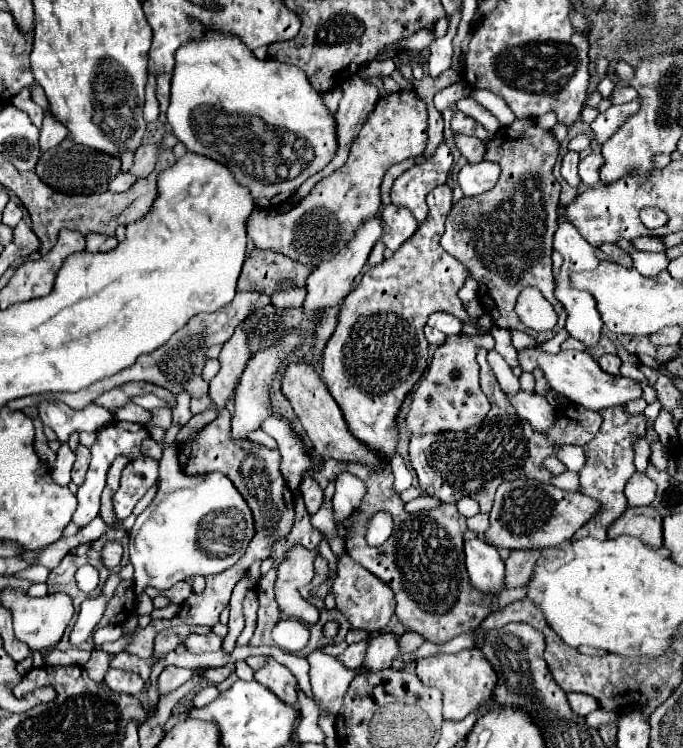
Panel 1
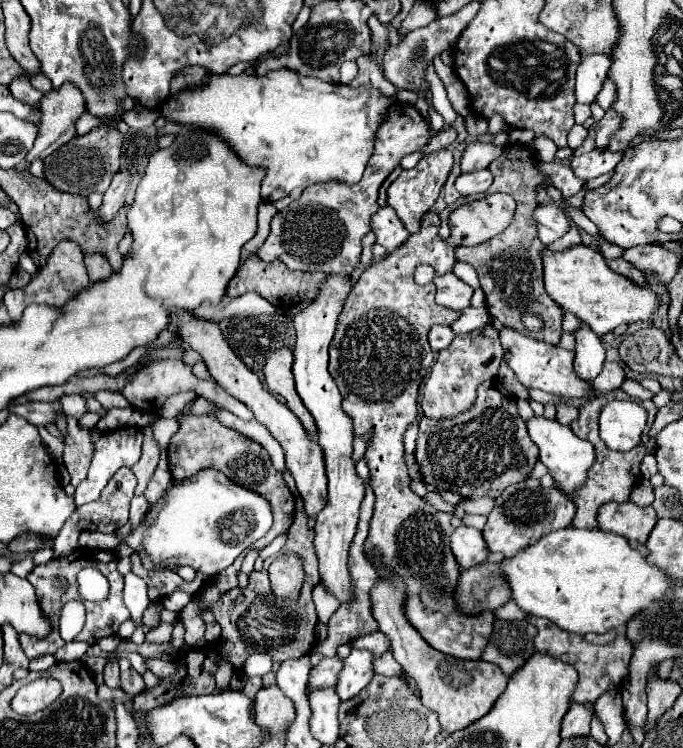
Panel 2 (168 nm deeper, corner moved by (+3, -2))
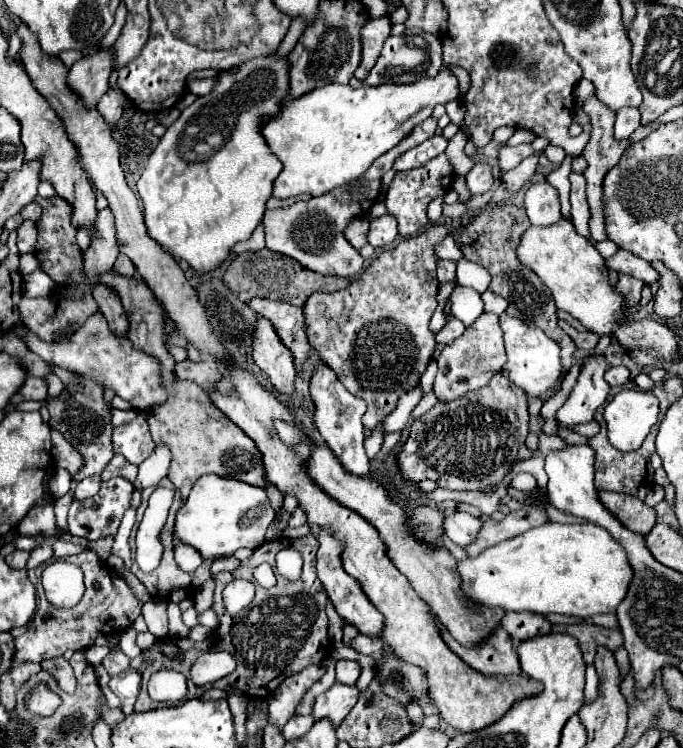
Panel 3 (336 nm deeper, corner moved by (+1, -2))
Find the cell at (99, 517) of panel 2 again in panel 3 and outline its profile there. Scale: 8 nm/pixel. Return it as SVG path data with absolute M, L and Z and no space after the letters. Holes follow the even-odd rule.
M112 477L110 481L102 481L100 491L94 497L74 499L70 505L70 513L68 513L70 533L76 537L92 539L92 541L100 539L100 537L108 537L108 535L116 535L122 515L130 507L132 491L134 491L134 487L130 481L126 481L124 477Z

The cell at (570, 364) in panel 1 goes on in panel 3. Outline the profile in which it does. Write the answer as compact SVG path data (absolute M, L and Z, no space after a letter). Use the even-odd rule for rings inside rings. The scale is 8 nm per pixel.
M508 313L500 315L500 327L504 331L504 347L506 347L506 355L508 355L508 361L502 367L502 375L510 377L510 381L514 385L524 389L532 397L542 395L546 389L550 389L550 385L556 385L556 381L562 375L558 345L554 341L550 341L550 337L546 337L542 333L542 329L528 327L524 321L520 321Z

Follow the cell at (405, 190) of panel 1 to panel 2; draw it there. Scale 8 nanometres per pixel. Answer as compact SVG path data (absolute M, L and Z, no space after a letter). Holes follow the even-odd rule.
M440 149L434 153L428 153L414 169L410 171L402 171L398 175L398 179L388 187L388 205L398 213L398 217L402 219L404 227L410 233L416 233L420 227L420 217L434 205L434 201L440 195L440 189L450 173L452 167L452 153L450 149Z

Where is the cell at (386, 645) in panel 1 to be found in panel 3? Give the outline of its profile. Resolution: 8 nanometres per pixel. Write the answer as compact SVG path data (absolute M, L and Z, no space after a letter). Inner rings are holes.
M336 683L332 689L328 689L326 693L322 693L314 707L312 707L312 717L314 721L320 721L320 719L330 719L332 727L338 729L338 725L342 723L342 719L350 713L352 705L358 701L358 687L356 685L342 685L342 683Z

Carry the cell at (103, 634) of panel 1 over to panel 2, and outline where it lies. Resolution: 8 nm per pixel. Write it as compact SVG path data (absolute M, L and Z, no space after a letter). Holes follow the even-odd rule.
M67 642L55 653L57 662L72 662L82 658L88 651L89 644L86 642Z

